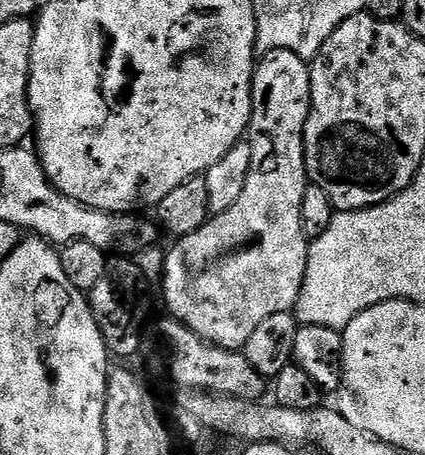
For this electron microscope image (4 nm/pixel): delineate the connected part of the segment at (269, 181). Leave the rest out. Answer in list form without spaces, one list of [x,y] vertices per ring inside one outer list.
[[[274,50],[262,55],[255,63],[255,75],[251,81],[251,122],[247,126],[247,134],[253,148],[253,164],[249,168],[249,180],[245,180],[245,188],[241,196],[225,212],[212,214],[207,223],[197,232],[178,239],[175,247],[167,254],[163,262],[163,302],[167,305],[166,313],[176,318],[181,324],[185,324],[199,338],[210,342],[212,346],[219,346],[222,350],[242,351],[243,346],[253,336],[253,331],[263,321],[269,320],[269,316],[277,316],[277,312],[286,310],[294,311],[297,304],[297,296],[301,292],[301,284],[305,280],[305,268],[307,267],[307,252],[309,239],[301,228],[301,199],[305,196],[305,188],[309,184],[307,165],[303,155],[303,129],[307,123],[307,117],[311,111],[311,67],[308,59],[297,56],[297,52],[288,50]]]

